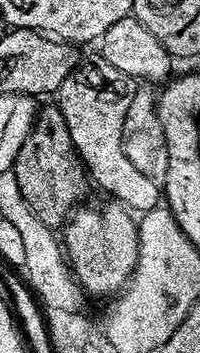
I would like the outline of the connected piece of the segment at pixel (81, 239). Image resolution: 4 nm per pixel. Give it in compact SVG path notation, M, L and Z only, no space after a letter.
M113 206L110 212L100 212L97 208L85 207L78 207L64 225L63 252L78 284L90 297L109 295L112 297L120 293L129 283L129 278L137 265L137 255L141 245L137 240L139 224L121 206Z

